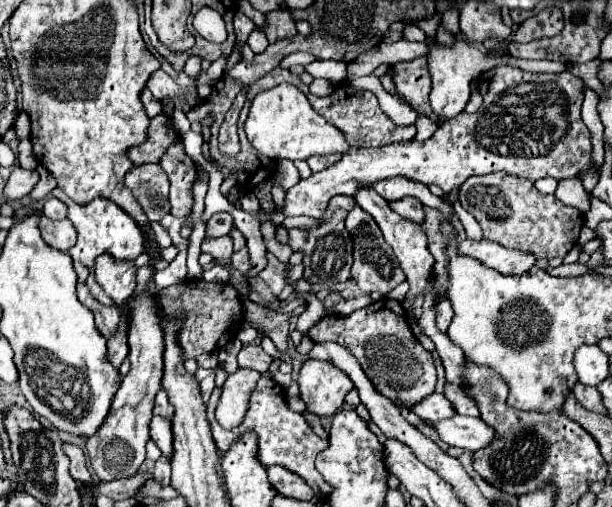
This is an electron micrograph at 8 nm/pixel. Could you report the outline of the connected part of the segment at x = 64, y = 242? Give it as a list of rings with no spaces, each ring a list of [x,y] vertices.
[[[37,215],[39,217],[39,229],[41,229],[41,235],[43,239],[59,249],[59,251],[69,251],[77,239],[77,231],[73,231],[73,225],[69,223],[69,219],[63,219],[63,221],[53,221],[45,215]]]

